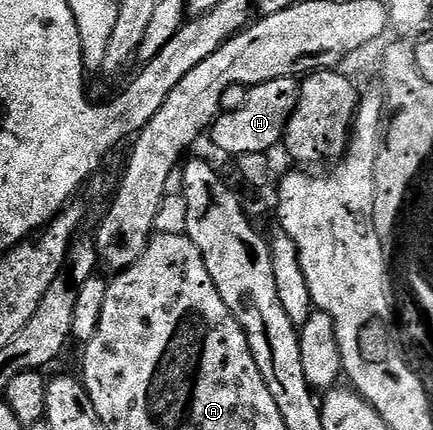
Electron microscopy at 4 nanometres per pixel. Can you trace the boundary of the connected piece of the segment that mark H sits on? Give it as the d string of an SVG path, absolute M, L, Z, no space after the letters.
M283 77L251 86L247 90L242 107L221 112L220 116L213 121L210 130L213 147L229 153L229 158L235 159L240 155L249 155L254 152L265 153L268 149L281 144L288 120L298 101L299 90L300 81L294 77Z

